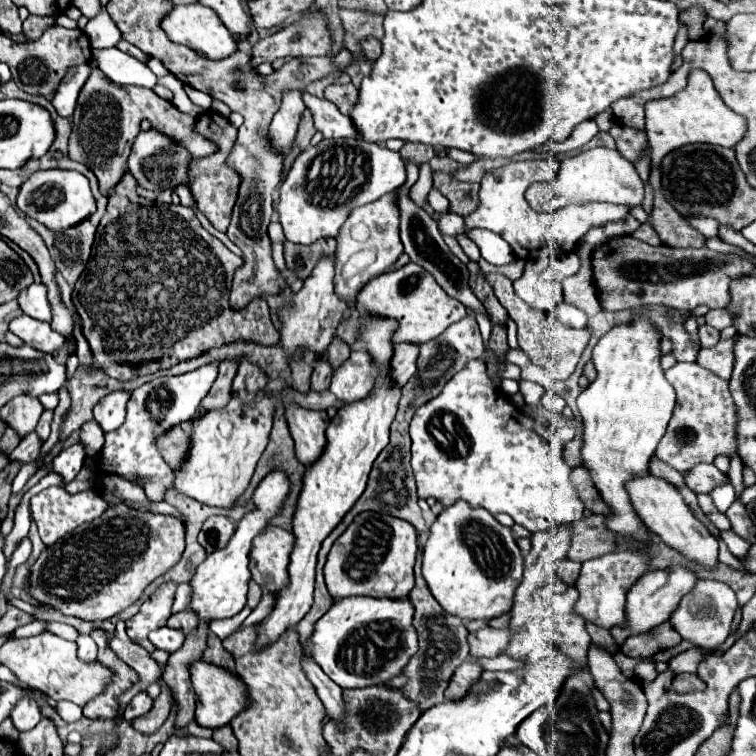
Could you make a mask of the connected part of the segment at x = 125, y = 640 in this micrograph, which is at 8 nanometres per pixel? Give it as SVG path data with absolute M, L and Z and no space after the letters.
M118 620L114 638L110 640L110 648L116 652L116 656L118 656L124 664L128 664L128 666L138 674L138 682L118 698L118 714L116 714L114 718L116 718L116 722L120 724L122 718L124 718L124 708L130 704L130 700L132 700L138 692L144 692L152 682L158 682L160 676L162 676L162 670L160 670L160 666L148 656L148 652L146 652L142 646L134 644L134 642L128 638L124 620Z

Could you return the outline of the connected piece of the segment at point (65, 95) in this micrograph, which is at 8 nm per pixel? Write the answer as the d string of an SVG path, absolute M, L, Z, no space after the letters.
M88 64L70 68L70 72L66 74L66 78L60 82L60 86L58 86L58 90L56 90L54 98L52 98L52 106L54 106L54 110L60 116L64 116L64 118L70 118L72 116L74 106L76 106L76 98L78 98L78 92L84 86L84 82L88 80L90 70L92 68Z

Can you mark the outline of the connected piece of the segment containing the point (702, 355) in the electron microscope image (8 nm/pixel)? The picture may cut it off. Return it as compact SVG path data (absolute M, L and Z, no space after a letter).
M726 338L720 340L716 346L712 348L702 348L698 352L698 360L696 360L702 368L718 374L720 378L728 380L732 374L732 366L734 366L734 338Z

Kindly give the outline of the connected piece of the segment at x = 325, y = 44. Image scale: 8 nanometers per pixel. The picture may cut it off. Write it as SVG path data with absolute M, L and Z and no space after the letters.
M310 14L290 24L278 34L258 40L252 46L250 68L258 68L264 62L278 58L304 58L304 56L326 56L330 52L330 30L322 14Z

